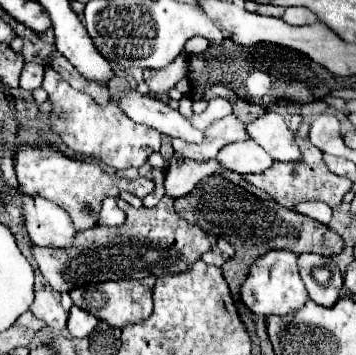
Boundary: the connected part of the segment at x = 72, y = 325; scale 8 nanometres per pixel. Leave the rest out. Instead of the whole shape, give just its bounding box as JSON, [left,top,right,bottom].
[67,306,97,338]

